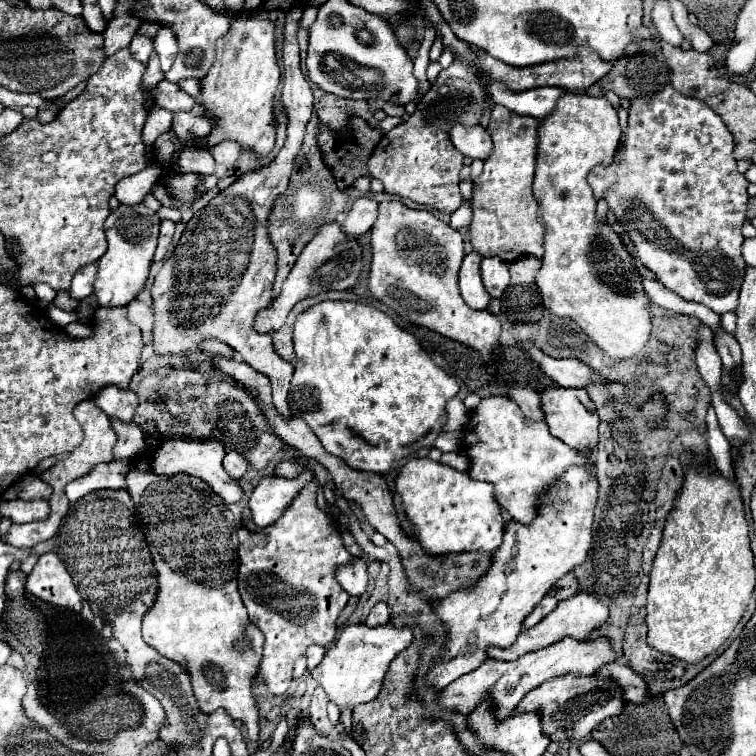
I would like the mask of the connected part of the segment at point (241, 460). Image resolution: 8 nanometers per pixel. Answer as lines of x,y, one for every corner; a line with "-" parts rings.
228,452
228,454
224,456
224,470
226,470
234,480
240,480
240,478
244,476
246,468
248,468
248,460
246,460
242,454
238,454
238,452

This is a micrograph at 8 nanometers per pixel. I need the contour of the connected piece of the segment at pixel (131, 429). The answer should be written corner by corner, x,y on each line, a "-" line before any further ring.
112,418
112,426
118,432
118,442
114,446
114,456
138,458
146,448
146,434
136,422
122,422

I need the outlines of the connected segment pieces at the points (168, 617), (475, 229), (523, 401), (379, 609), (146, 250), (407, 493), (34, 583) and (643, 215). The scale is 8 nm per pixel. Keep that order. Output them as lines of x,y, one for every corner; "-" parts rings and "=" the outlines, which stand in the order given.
136,468
128,474
128,492
136,504
136,516
152,552
160,586
156,604
150,608
142,622
144,642
156,648
164,658
170,658
188,670
202,714
212,714
214,710
224,708
234,720
240,720
248,728
250,742
256,742
260,734
260,716
258,702
252,694
252,684
262,660
264,634
250,624
236,588
238,524
232,512
204,480
186,474
156,476
150,472
150,468
=
494,106
492,120
486,130
492,136
494,148
492,148
492,154
484,160
482,174
474,178
474,188
470,198
470,206
474,210
474,220
470,224
472,248
480,256
498,256
504,262
514,262
520,256
528,256
528,254
542,258
544,228
538,222
538,204
536,204
536,198
532,196
532,178
534,178
536,146
538,146
538,120
530,116
514,114
504,106
=
508,388
508,396
520,406
526,418
530,420
542,420
542,410
540,410
540,396
534,388
=
380,602
380,604
376,604
370,610
370,614
368,614
368,618
366,618
364,624
370,626
370,628
374,628
374,626
380,626
380,624
386,624
386,620
390,620
390,612
388,612
386,602
=
120,204
104,222
104,234
108,242
108,252
96,262
98,274
94,280
94,294
98,296
100,306
126,306
134,300
146,284
148,270
152,264
152,256
158,242
160,218
154,210
144,204
126,206
=
414,458
406,462
396,476
396,494
402,498
404,514
414,524
416,540
422,544
424,552
442,560
448,554
458,552
494,552
502,542
504,520
500,516
500,506
494,498
492,486
480,480
472,480
466,472
458,472
450,466
434,462
430,458
=
54,552
40,556
34,570
28,574
26,588
36,598
54,606
62,606
74,612
80,612
82,608
82,596
78,594
66,566
=
668,84
652,96
630,100
628,130
614,160
588,176
594,198
608,202
616,222
628,232
638,260
682,300
704,304
716,314
736,310
742,276
734,276
734,264
744,264
740,228
748,208
748,180
738,172
732,150
734,140
722,118
702,100
684,96

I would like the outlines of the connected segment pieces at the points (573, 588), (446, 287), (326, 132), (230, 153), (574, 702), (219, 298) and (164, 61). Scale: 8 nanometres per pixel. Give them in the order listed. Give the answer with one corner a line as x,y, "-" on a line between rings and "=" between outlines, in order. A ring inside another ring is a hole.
568,572
566,576
562,576
562,578
554,584
554,592
558,594
558,598
560,598
560,600
574,596
574,594
578,592
578,582
576,582
574,574
572,574
572,572
=
380,202
378,204
378,218
370,230
370,244
372,244
372,266
370,266
370,292
374,298
390,306
398,316
410,320
412,324
424,326
428,330
434,330
446,338
452,338
476,352
480,352
482,368
488,370
498,368
500,364
500,320
490,314
488,310
472,310
458,292
458,270
464,260
464,242
462,234
458,230
452,230
446,222
436,218
428,210
412,210
404,206
402,202
=
350,116
350,122
348,122
348,128
350,128
350,136
342,136
334,130
330,130
326,124
320,124
320,130
318,130
318,148
322,148
322,156
324,156
324,164
330,168
330,172
334,174
336,178
336,184
340,190
344,188
350,188
354,184
356,178
360,176
370,176
368,168
366,168
366,162
368,158
372,156
376,144
380,142
382,138
382,132
372,128
368,122
364,122
362,118
358,116
=
230,140
218,144
218,146
214,148
214,152
212,152
214,160
220,162
220,164
226,164
228,168
238,160
240,154
242,154
242,152
240,152
240,146
238,146
236,142
230,142
=
598,674
590,676
558,676
554,680
546,680
538,688
526,694
518,704
516,712
532,712
538,710
542,714
542,728
550,736
552,742
564,742
566,738
582,740
586,738
604,718
616,716
624,710
624,698
616,684
616,680
602,678
=
298,4
298,8
292,8
290,12
286,12
284,46
282,46
284,82
282,82
280,104
282,104
282,108
288,116
288,128
286,128
286,142
284,142
282,150
278,152
278,156
274,158
274,162
270,166
242,176
232,186
228,186
218,196
214,196
208,206
204,206
202,210
198,210
192,216
192,220
186,224
186,230
184,230
178,246
174,248
172,256
166,258
162,270
158,272
158,276
152,284
152,298
154,298
154,310
156,310
156,316
154,316
154,350
158,354
166,354
166,352
182,354
184,350
190,350
190,348
194,348
196,344
200,344
202,340
208,340
208,338
216,338
216,340
228,344
230,348
234,348
244,358
244,362
248,362
252,368
264,372
272,380
274,406
278,408
278,412
282,416
290,414
288,402
280,400
280,398
288,398
294,366
290,362
282,360
274,352
274,344
272,344
270,336
254,332
252,324
254,324
254,318
256,318
258,310
262,310
270,304
272,284
274,284
274,276
276,276
276,248
270,242
266,222
268,222
270,210
274,206
274,200
286,192
290,172
292,172
292,164
294,164
294,158
298,154
298,148
302,146
304,128
306,128
308,118
312,114
312,90
310,90
310,84
300,70
300,58
298,58
296,32
298,32
298,26
300,26
300,18
302,18
302,4
=
160,28
154,36
154,52
160,58
160,66
164,72
168,72
172,68
172,62
176,58
178,52
178,44
174,40
174,34
168,28

